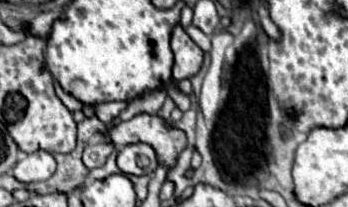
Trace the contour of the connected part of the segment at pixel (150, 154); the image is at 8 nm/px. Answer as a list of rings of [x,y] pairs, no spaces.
[[[127,144],[119,150],[117,166],[123,174],[129,174],[129,176],[153,174],[155,150],[151,150],[151,146],[147,144]]]

